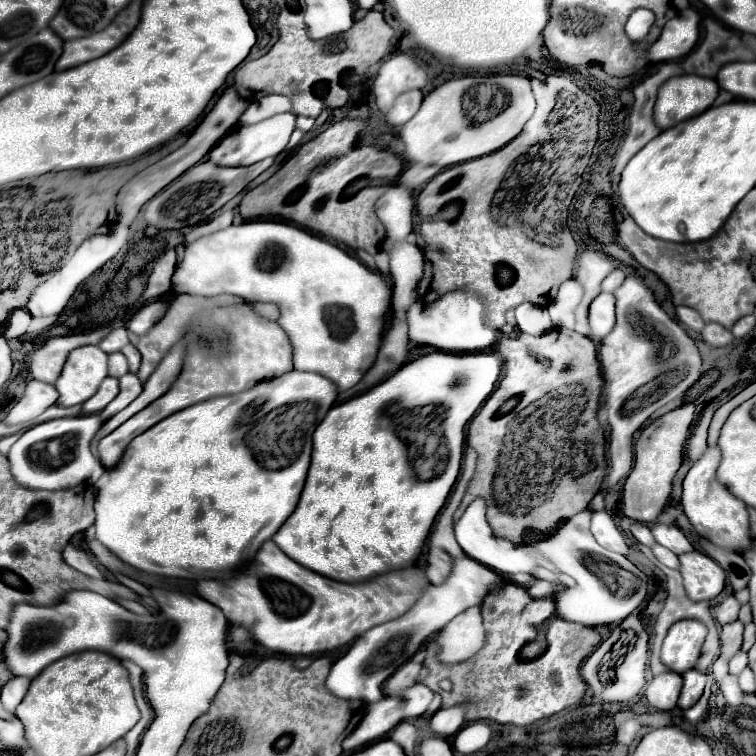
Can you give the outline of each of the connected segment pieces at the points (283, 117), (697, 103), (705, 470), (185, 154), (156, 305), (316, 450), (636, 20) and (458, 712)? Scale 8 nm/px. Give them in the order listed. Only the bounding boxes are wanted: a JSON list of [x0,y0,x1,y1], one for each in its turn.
[[209,114,295,166],[655,74,719,130],[683,446,751,552],[117,86,247,226],[127,300,167,334],[273,350,503,582],[625,10,655,42],[429,704,467,740]]

